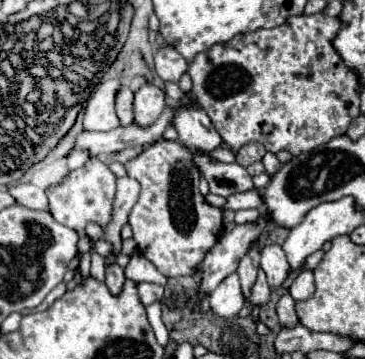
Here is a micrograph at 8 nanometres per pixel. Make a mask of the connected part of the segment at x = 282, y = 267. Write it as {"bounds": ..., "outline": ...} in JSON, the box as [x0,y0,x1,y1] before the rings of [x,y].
{"bounds":[261,245,289,287],"outline":[[[265,245],[261,249],[261,269],[267,275],[271,287],[281,287],[289,275],[289,263],[285,251],[279,245]]]}

